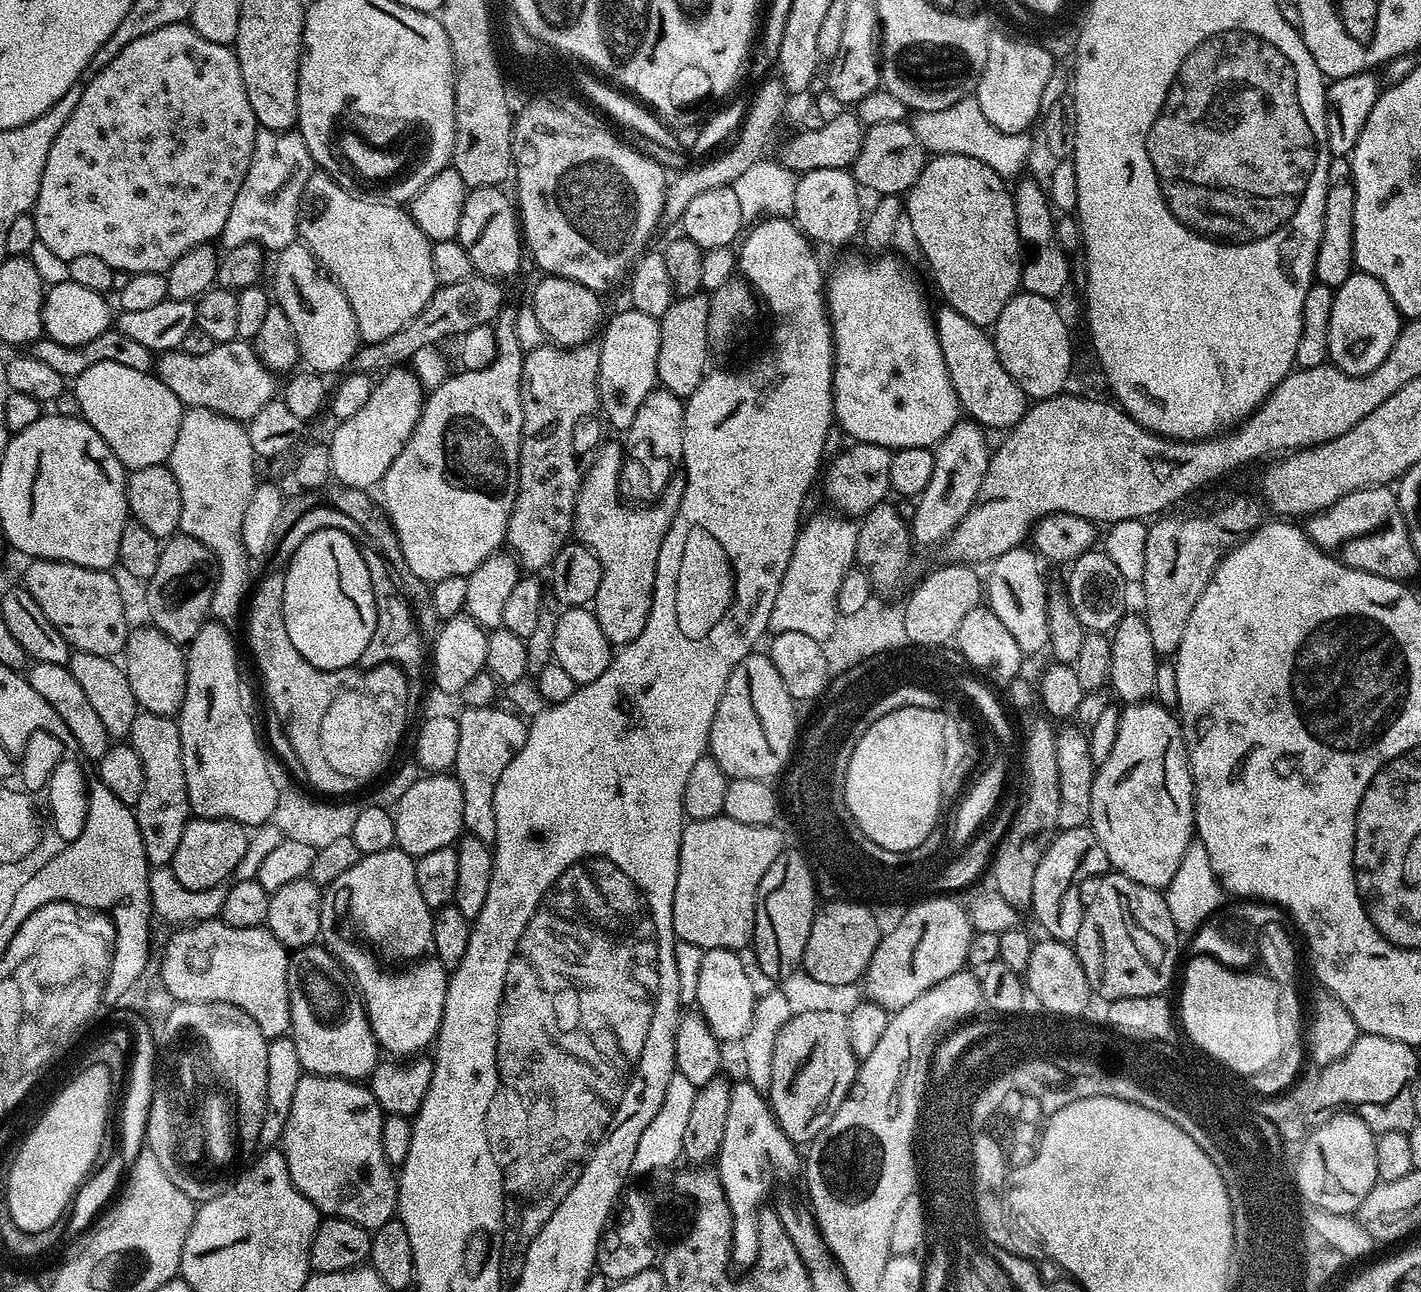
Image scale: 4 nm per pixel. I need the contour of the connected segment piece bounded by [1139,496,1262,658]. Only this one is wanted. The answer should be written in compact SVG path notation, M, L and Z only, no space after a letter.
M1240 496L1213 512L1164 514L1147 525L1145 568L1139 583L1144 586L1142 615L1157 657L1168 658L1177 652L1186 634L1186 622L1190 622L1190 614L1221 560L1260 527L1261 501L1257 500Z

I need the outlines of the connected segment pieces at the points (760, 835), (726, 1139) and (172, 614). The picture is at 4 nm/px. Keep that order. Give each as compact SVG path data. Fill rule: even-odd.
M723 814L685 823L672 907L676 939L694 942L705 950L749 947L756 925L758 886L770 870L770 862L780 856L783 844L783 834L772 824L746 826Z
M745 1082L732 1084L730 1110L726 1113L726 1130L722 1133L720 1153L714 1161L714 1171L720 1177L726 1202L732 1215L731 1263L743 1270L756 1263L758 1252L757 1215L772 1188L772 1172L788 1180L802 1168L802 1156L797 1145L778 1126L776 1115L763 1091Z
M183 534L173 535L161 547L158 568L146 581L151 623L176 644L191 644L198 630L202 630L202 626L209 619L219 577L220 567L216 555L206 545Z

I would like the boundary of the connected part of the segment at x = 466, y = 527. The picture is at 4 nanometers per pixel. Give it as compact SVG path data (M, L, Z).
M512 302L505 303L500 312L496 315L494 327L496 330L496 357L490 366L482 370L463 370L449 375L447 380L442 382L442 386L431 389L427 393L424 408L420 412L418 422L398 458L386 470L382 481L384 488L384 498L382 498L383 507L388 513L388 518L392 523L392 528L396 532L397 540L400 543L402 554L405 556L406 564L410 572L413 572L418 578L427 582L434 580L452 580L455 576L467 578L471 572L478 570L486 558L490 558L495 552L501 551L508 534L508 523L514 510L514 502L518 494L518 482L520 481L520 443L524 435L522 434L522 370L524 369L525 349L521 348L516 333L516 313L517 305Z

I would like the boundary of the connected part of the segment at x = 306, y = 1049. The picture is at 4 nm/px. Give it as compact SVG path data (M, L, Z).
M308 944L291 953L288 962L290 1035L305 1073L364 1082L382 1060L382 1049L371 1030L363 1003L348 996L336 981L338 961L327 947Z

